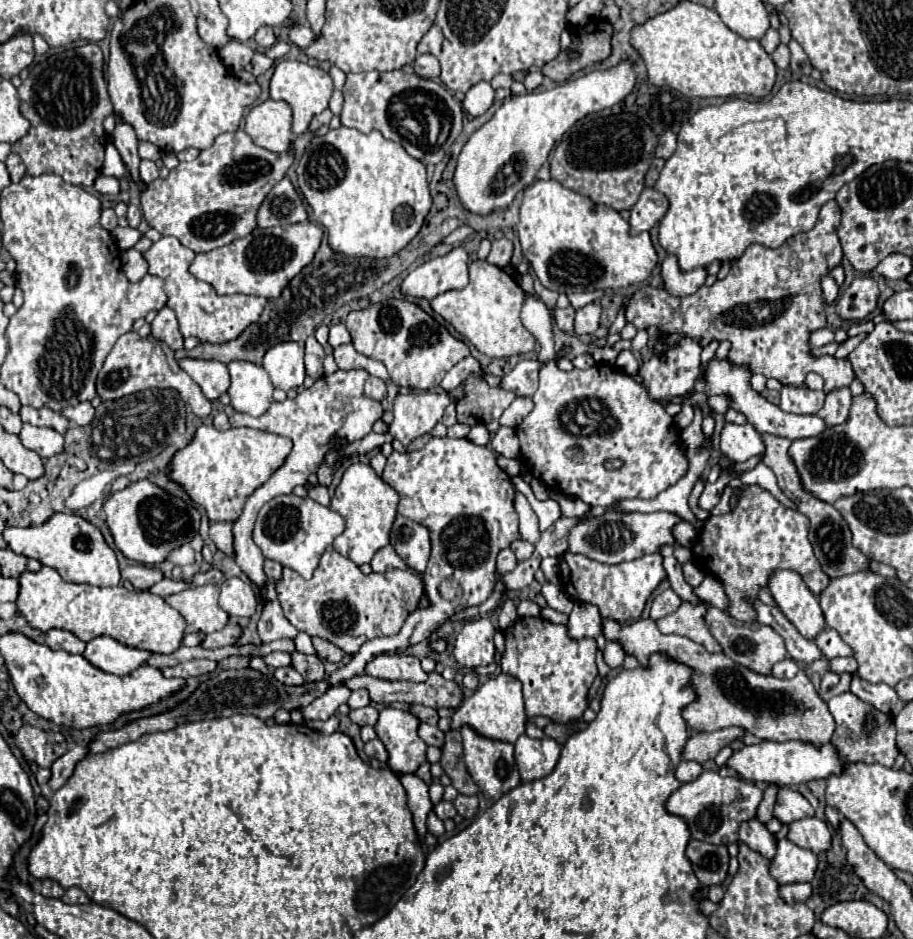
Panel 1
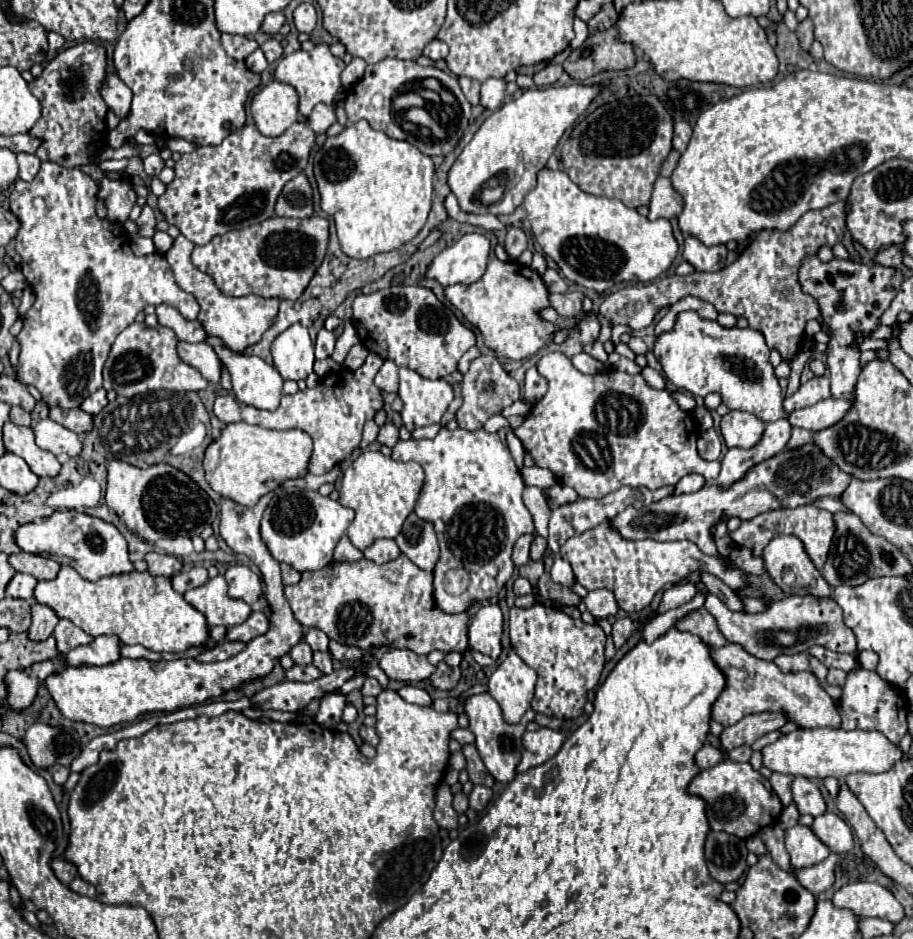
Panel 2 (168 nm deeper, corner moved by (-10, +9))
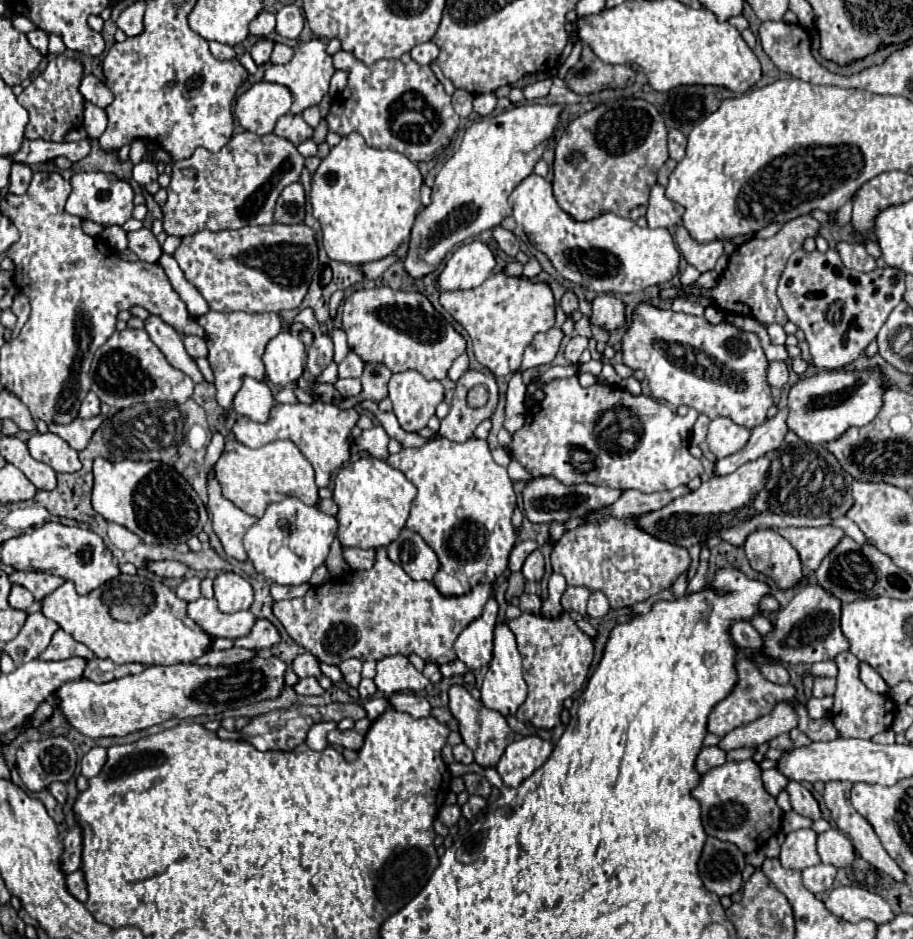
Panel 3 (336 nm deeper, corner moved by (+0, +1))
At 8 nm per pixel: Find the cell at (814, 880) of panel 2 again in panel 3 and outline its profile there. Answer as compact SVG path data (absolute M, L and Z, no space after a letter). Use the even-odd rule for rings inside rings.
M818 864L802 870L802 884L812 894L820 894L832 888L834 876L836 876L836 868L832 864Z

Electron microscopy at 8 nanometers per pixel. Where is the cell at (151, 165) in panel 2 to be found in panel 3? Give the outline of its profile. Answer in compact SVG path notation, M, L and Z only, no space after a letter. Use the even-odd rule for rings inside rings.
M142 160L140 164L134 166L134 180L136 180L140 186L146 186L146 184L154 182L156 178L158 178L158 172L156 172L156 164L154 164L154 162Z

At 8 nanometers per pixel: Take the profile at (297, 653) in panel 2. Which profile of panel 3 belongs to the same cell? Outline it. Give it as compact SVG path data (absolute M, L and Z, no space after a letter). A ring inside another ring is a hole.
M304 652L304 654L296 656L294 662L292 662L292 670L298 674L298 678L306 678L306 676L318 678L320 676L320 668L318 668L316 656L310 654L310 652Z

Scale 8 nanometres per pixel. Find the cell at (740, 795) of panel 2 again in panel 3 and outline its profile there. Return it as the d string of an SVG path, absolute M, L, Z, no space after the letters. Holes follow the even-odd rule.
M752 760L726 762L702 776L692 796L702 806L702 824L708 836L736 844L744 854L758 850L770 836L780 832L782 810L760 780L760 766Z

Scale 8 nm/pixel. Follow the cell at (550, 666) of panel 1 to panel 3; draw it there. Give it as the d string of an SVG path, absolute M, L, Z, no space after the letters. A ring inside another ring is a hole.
M562 612L562 616L558 618L522 614L516 620L506 620L506 624L516 636L524 664L524 680L528 684L528 698L518 708L516 718L522 722L530 722L536 728L560 726L564 700L570 698L574 692L578 692L588 678L590 664L594 658L592 638L586 636L576 626L576 622L568 616L568 612Z

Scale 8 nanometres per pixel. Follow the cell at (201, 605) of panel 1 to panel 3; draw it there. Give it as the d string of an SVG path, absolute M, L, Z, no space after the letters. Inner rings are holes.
M198 598L188 602L188 616L210 636L222 638L240 638L250 632L256 616L248 610L240 610L234 614L224 614L218 610L216 598Z

